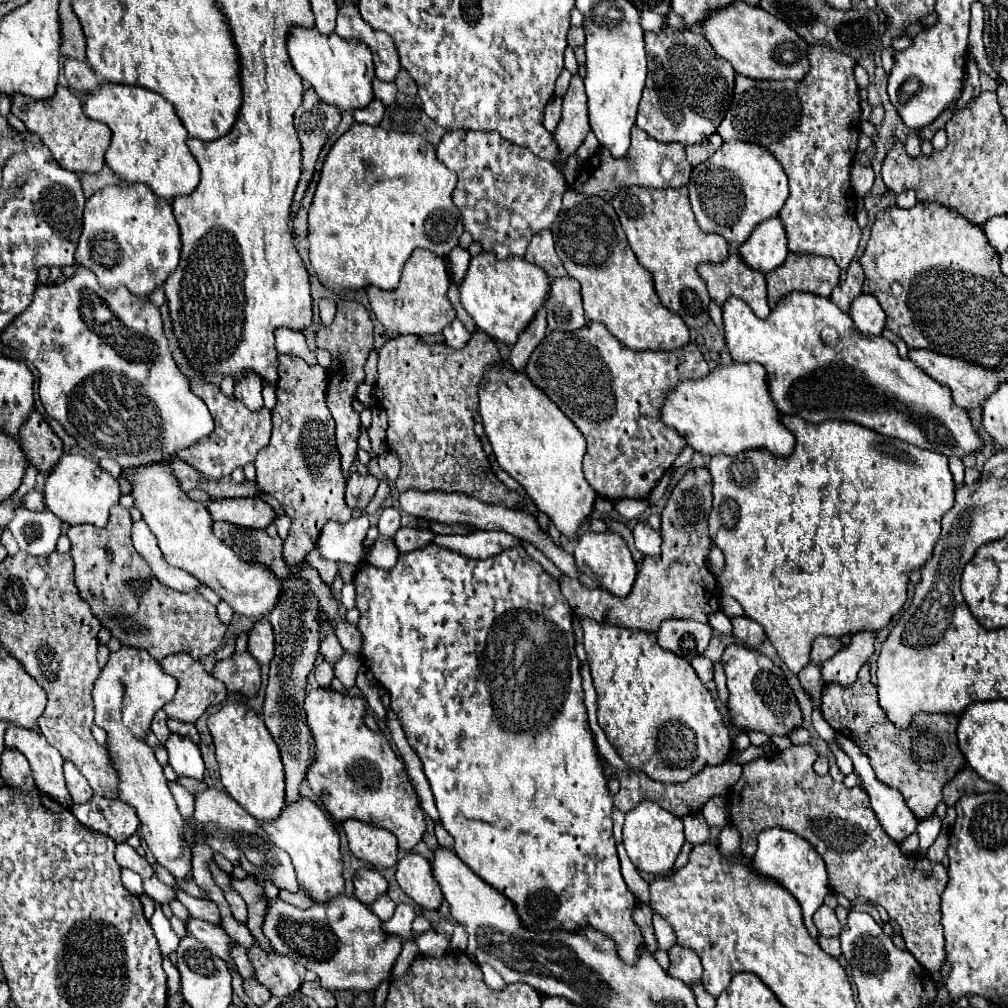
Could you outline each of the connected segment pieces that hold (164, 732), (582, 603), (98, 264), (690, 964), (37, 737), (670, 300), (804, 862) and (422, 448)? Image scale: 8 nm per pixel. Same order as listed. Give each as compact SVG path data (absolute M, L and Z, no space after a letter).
M159 710L153 718L153 724L151 724L151 732L157 736L157 740L161 744L167 742L167 736L169 736L169 728L167 728L167 716L163 710Z
M689 468L687 474L681 478L681 482L673 488L667 506L661 514L661 554L659 556L645 556L637 580L633 584L633 590L625 598L611 596L603 588L585 588L577 578L561 578L561 592L567 598L569 606L577 616L587 616L597 620L599 624L613 624L613 626L623 626L631 630L643 630L643 632L657 632L663 620L669 618L691 618L697 622L707 624L707 616L711 612L717 612L717 580L707 568L707 554L711 548L711 538L707 532L707 516L711 512L711 474L705 468Z
M117 184L95 192L95 196L87 200L83 212L83 232L75 252L75 262L91 270L97 276L103 290L111 292L117 286L125 286L131 294L145 298L155 288L161 288L167 276L177 268L179 252L181 252L179 228L173 218L171 204L167 200L159 200L159 196L151 192L151 188L143 184L133 184L133 186Z
M675 946L675 956L669 956L669 960L671 960L671 966L669 966L671 976L683 980L685 984L693 984L701 980L703 968L695 950L685 946Z
M9 726L5 732L5 746L17 748L25 754L31 764L31 772L39 790L49 794L59 804L71 808L73 798L67 792L65 778L63 778L63 758L53 748L45 736L37 730L27 730L19 726Z
M631 186L623 192L619 192L613 200L611 200L621 226L629 238L629 246L635 252L639 264L643 264L645 270L651 272L653 282L655 282L655 292L661 300L661 304L665 304L671 312L679 314L683 318L683 322L689 328L703 328L711 318L709 318L709 294L707 288L703 284L703 280L697 274L697 266L701 262L709 262L709 264L721 264L727 260L729 256L729 244L727 240L723 240L723 236L719 234L705 234L691 210L689 204L689 196L687 196L687 188L639 188L639 186Z
M771 828L767 832L759 834L759 846L753 856L751 868L755 868L757 874L767 876L781 884L787 892L795 896L795 900L801 904L803 910L803 920L813 938L817 938L817 928L813 924L813 914L815 910L823 904L823 898L829 894L829 884L827 884L827 872L825 872L825 862L823 858L803 840L801 836L787 832L783 828Z
M475 330L471 334L471 344L467 344L463 352L455 352L447 344L437 344L437 342L427 344L419 336L397 336L385 342L377 354L379 354L379 380L375 384L373 396L377 406L385 410L389 418L387 450L397 454L401 460L401 472L399 478L395 480L397 490L405 492L409 488L415 488L415 490L457 492L457 494L473 496L481 502L499 502L501 506L537 518L539 510L529 498L509 490L503 482L495 478L495 474L491 472L489 458L483 452L481 442L473 432L473 424L475 424L473 416L479 408L479 388L485 380L485 372L495 364L497 366L503 364L495 340L491 340L481 330Z

